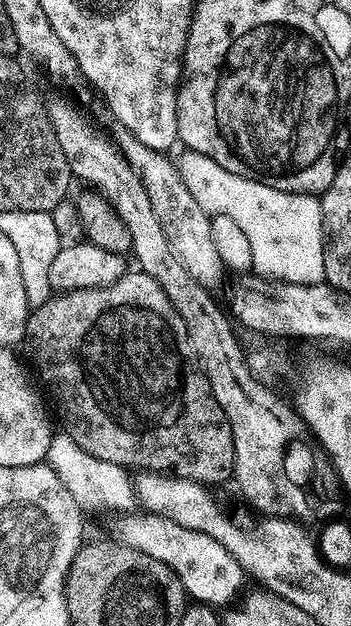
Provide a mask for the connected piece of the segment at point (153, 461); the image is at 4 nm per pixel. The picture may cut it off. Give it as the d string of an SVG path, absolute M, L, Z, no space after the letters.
M140 271L126 272L115 283L105 285L102 289L73 289L70 293L50 296L47 303L36 306L30 312L29 321L25 325L24 344L29 344L33 352L33 365L41 376L43 384L49 388L53 401L57 404L56 420L61 420L60 428L71 439L87 451L87 455L95 455L95 459L103 459L107 463L115 463L129 471L148 471L151 474L172 475L183 480L196 481L206 487L221 485L233 477L233 443L231 427L224 417L223 408L211 391L211 383L201 370L201 364L191 347L191 339L187 335L187 327L183 319L176 313L164 294L164 291L151 277Z

